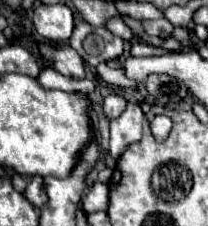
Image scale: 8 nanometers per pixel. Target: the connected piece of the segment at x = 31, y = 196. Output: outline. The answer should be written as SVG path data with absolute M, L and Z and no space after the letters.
M34 176L30 180L30 184L26 186L26 192L24 192L26 200L34 206L34 208L42 208L46 204L46 192L44 192L44 186L42 186L42 178L40 176Z

